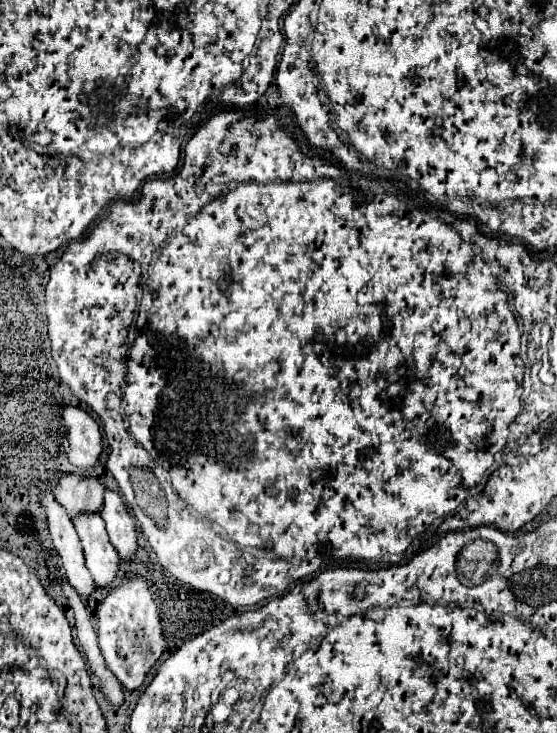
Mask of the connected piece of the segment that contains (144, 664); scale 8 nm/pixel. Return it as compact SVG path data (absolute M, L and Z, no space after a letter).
M140 574L126 578L120 586L110 588L108 596L98 608L98 644L106 666L116 674L124 688L136 690L142 686L146 674L164 652L164 638L156 602Z

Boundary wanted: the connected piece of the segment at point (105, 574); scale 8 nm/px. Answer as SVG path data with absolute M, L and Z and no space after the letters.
M98 512L74 514L72 524L80 536L86 568L90 570L96 586L112 586L118 570L118 552L108 540L104 520Z

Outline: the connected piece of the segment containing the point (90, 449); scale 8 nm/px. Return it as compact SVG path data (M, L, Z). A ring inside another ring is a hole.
M64 406L62 418L66 426L66 456L76 468L90 468L102 452L102 436L96 420L80 406Z

